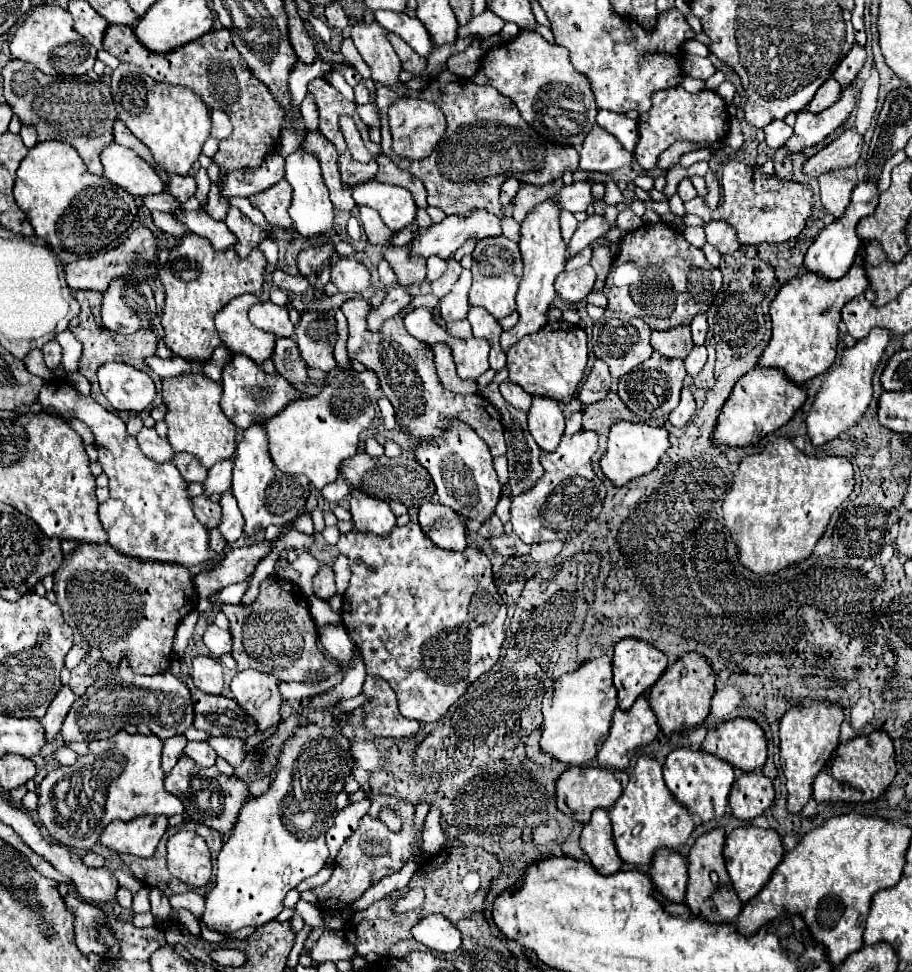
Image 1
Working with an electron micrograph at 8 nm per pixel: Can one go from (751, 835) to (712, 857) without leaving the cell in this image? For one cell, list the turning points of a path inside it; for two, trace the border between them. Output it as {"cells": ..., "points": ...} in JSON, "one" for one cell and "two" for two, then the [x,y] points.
{"cells":"two","points":[[727,836],[723,851],[726,868],[732,879],[734,890],[743,903]]}

